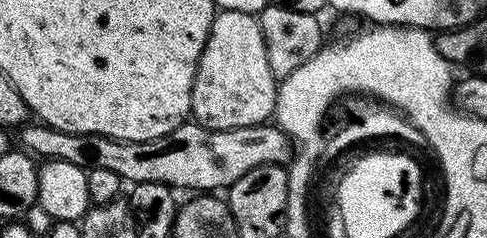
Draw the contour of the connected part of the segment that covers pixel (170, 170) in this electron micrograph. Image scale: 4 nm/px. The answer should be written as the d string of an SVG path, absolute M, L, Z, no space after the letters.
M188 119L181 127L169 131L169 135L140 141L118 141L105 135L70 133L51 125L28 123L19 126L17 136L23 144L20 146L36 158L73 163L73 167L88 171L117 171L120 182L165 183L172 191L226 191L245 171L262 165L286 166L293 156L290 135L275 123L217 131Z

